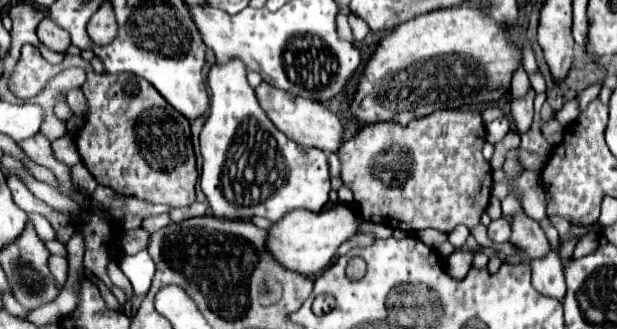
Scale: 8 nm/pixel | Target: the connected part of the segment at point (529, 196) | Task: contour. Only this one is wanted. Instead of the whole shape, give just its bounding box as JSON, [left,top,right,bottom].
[513,170,545,220]

